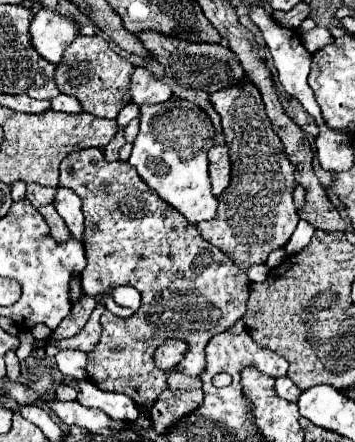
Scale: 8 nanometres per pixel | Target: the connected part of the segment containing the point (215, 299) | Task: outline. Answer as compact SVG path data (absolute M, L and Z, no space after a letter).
M83 148L71 152L61 162L59 184L75 190L83 200L85 214L85 234L83 248L87 256L87 266L81 272L81 284L85 294L100 295L118 286L133 286L141 292L141 310L131 318L123 320L117 316L101 316L103 334L93 352L89 352L87 374L101 390L123 392L139 402L141 416L139 426L151 426L149 406L167 388L167 372L155 366L153 354L163 340L179 338L189 344L185 358L179 362L179 372L197 378L205 368L205 344L235 322L239 322L247 312L249 300L249 278L247 274L217 246L201 238L195 224L191 224L179 210L161 200L145 182L139 178L129 162L117 160L107 162L101 148Z

